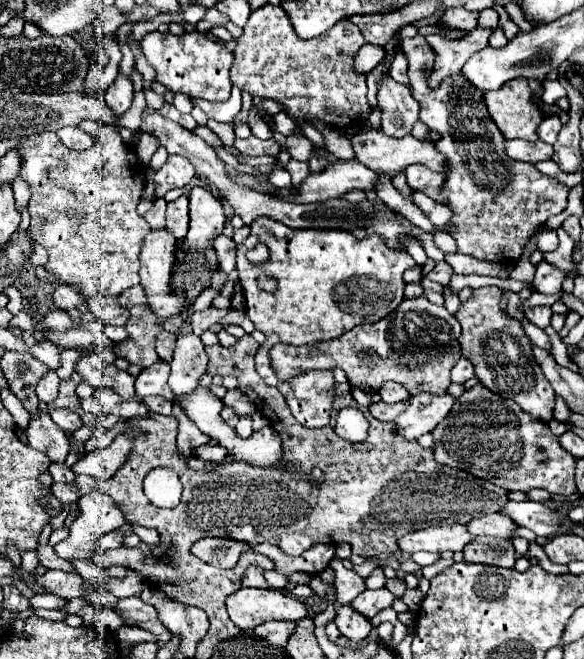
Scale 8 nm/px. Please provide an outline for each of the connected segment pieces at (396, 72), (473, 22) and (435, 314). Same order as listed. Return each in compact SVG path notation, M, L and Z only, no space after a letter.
M397 51L397 57L393 59L393 65L391 65L391 69L389 69L389 75L391 75L397 83L411 87L409 77L407 77L407 61L405 61L405 55L403 55L401 51Z
M455 7L455 9L447 9L445 15L441 17L439 25L453 25L455 29L465 29L471 31L477 27L479 21L479 13L477 11L467 11L463 7Z
M421 295L405 299L393 313L389 313L389 317L371 325L357 325L339 339L301 347L277 343L269 349L269 357L279 381L289 381L291 377L313 369L333 371L335 367L341 367L349 385L361 391L371 389L377 393L385 381L395 381L405 385L411 395L421 391L441 395L451 385L449 373L461 359L457 339L459 321L445 307L437 307Z

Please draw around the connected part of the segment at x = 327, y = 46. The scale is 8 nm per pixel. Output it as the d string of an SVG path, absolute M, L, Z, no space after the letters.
M263 5L251 13L243 35L237 39L231 83L251 95L277 99L291 119L309 123L311 117L317 117L329 127L347 127L369 111L365 77L353 73L353 59L363 43L361 31L347 19L341 19L321 37L303 41L293 33L279 5Z

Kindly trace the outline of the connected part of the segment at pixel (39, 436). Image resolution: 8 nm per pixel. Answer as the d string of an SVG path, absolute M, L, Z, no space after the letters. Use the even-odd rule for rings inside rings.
M41 411L41 415L29 423L27 439L29 439L29 447L43 451L51 461L65 461L69 453L67 435L61 433L61 429L57 429L51 423L47 411Z

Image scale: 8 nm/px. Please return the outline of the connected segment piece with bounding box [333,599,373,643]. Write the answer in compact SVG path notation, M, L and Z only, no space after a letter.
M333 599L333 605L335 605L335 611L337 611L337 615L335 615L335 625L337 625L337 629L341 631L341 635L345 635L345 637L347 637L349 641L353 641L353 643L365 641L365 639L369 637L371 629L373 629L371 623L369 623L369 619L361 617L361 613L353 613L351 605L339 607L339 605L335 603L335 599Z

